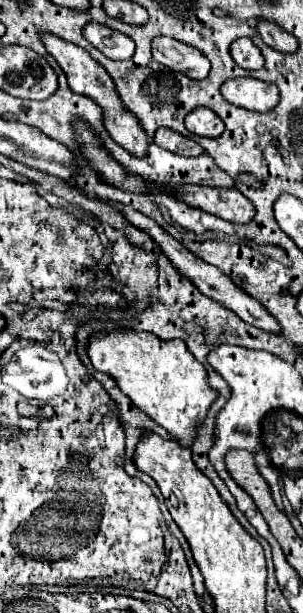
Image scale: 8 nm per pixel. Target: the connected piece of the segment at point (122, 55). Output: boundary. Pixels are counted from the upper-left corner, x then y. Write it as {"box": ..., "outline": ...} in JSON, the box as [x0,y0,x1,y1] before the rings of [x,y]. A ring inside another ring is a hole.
{"box":[83,22,135,60],"outline":[[[97,22],[87,24],[83,28],[83,36],[111,60],[129,60],[133,56],[135,42],[129,36],[115,32],[103,24]]]}

